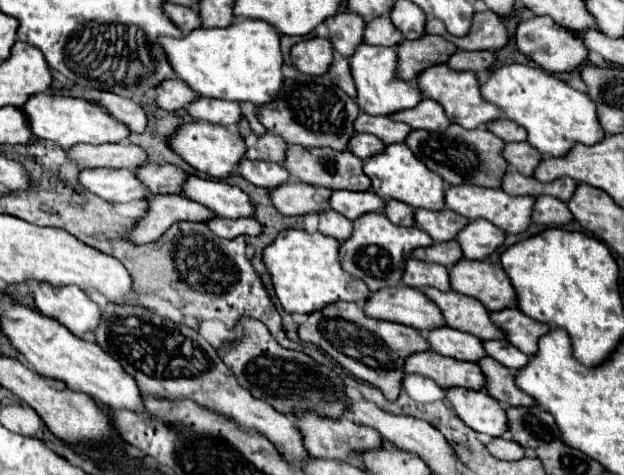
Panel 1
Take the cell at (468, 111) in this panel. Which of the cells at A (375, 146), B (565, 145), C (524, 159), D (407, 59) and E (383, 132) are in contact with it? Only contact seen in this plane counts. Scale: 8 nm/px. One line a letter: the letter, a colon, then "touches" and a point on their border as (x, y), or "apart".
A: apart
B: touches (490, 102)
C: apart
D: touches (428, 68)
E: apart

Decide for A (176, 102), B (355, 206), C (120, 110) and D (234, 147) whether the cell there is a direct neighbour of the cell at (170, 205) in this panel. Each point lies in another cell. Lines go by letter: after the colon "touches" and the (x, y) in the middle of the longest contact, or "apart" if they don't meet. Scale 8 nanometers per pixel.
A: apart
B: apart
C: apart
D: apart

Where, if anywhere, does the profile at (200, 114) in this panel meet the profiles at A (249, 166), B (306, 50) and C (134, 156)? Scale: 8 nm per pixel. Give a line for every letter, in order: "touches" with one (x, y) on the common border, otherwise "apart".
A: apart
B: apart
C: apart

